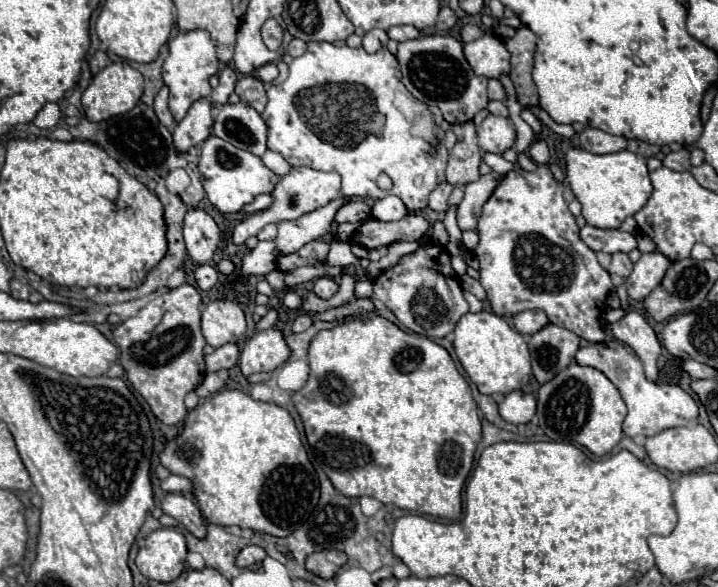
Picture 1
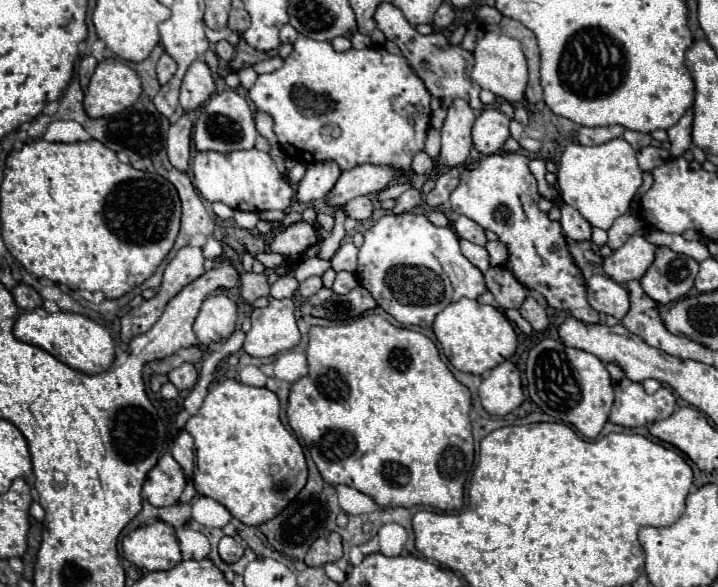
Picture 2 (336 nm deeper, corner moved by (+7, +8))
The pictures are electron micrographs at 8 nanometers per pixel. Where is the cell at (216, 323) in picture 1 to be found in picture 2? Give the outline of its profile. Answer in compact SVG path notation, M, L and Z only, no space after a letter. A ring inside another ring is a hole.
M214 293L202 303L202 309L194 323L194 333L202 345L220 343L234 333L236 317L236 303L222 293Z

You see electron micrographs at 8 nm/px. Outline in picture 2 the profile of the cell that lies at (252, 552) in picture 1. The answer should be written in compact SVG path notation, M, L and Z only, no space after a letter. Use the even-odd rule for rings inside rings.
M224 537L218 545L218 553L220 553L222 561L236 563L244 555L244 547L234 537Z

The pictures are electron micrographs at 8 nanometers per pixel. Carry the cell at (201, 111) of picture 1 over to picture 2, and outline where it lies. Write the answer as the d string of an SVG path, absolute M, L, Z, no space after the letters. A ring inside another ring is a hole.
M194 61L182 79L180 107L184 109L184 113L194 113L214 93L216 93L216 85L208 65L202 61Z

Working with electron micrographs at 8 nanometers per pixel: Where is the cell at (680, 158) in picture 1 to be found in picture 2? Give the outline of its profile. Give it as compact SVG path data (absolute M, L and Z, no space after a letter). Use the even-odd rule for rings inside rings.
M688 109L682 119L668 129L668 139L670 139L670 155L672 157L682 157L684 151L690 147L692 143L692 121L694 121L694 113L692 109Z

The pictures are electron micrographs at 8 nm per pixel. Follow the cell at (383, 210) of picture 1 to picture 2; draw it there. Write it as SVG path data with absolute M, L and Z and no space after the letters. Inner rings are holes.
M408 189L408 191L404 191L404 193L396 199L396 205L394 205L392 213L396 213L396 215L408 213L408 211L412 211L412 209L420 203L420 199L422 199L422 193L420 193L420 191Z

